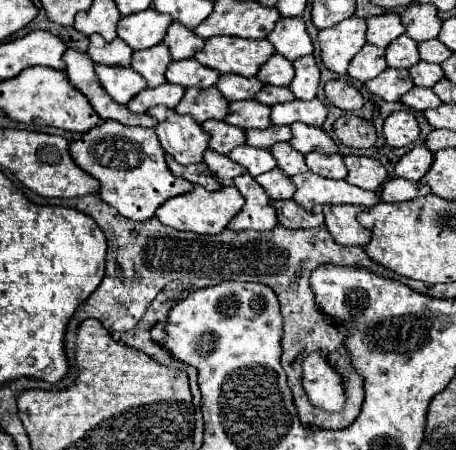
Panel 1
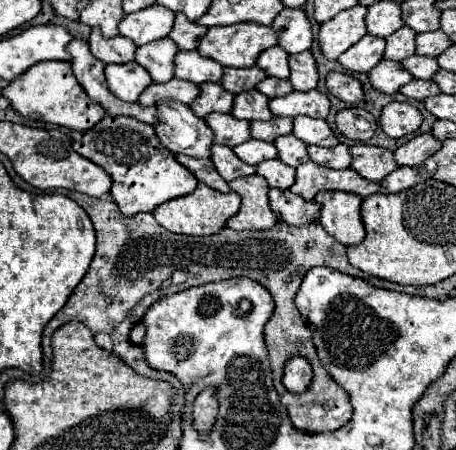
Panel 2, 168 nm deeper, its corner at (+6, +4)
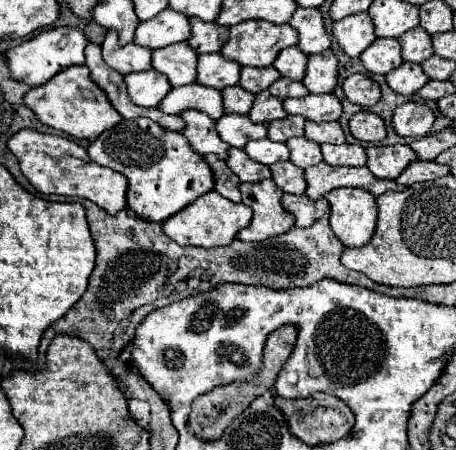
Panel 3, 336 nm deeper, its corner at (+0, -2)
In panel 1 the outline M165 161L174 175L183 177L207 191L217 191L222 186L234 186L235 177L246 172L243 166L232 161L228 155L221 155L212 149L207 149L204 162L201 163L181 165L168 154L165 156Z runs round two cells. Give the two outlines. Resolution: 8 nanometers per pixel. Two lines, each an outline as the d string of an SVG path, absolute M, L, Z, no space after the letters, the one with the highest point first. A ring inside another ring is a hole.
M207 149L204 154L204 162L221 186L234 186L235 177L244 175L246 169L235 163L228 155L221 155L212 149Z
M166 154L165 161L169 166L169 170L178 176L191 181L196 186L201 186L207 191L217 191L221 189L221 183L217 181L214 173L209 170L208 165L205 162L195 163L192 165L181 165L178 161L175 161L171 155Z

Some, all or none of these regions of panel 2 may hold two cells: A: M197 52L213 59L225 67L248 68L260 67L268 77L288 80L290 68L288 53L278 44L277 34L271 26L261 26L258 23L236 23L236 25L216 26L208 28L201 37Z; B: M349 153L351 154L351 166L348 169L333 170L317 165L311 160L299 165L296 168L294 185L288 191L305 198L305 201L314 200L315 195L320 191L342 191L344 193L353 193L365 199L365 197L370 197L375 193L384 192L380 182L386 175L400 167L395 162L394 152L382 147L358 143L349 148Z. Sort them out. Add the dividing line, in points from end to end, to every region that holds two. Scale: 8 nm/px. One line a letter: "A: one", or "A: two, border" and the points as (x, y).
A: two, border (277, 44), (267, 48), (256, 59), (256, 65)
B: two, border (350, 168), (354, 169), (366, 180), (373, 180), (379, 183)

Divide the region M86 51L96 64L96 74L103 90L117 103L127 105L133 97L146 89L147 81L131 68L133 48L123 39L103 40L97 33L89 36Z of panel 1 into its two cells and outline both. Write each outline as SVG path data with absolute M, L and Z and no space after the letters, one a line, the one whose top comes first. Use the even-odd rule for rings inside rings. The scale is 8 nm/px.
M95 33L89 36L89 40L86 53L95 61L95 64L110 67L131 67L133 48L129 47L120 37L107 42L103 40L103 36Z
M96 64L95 69L103 90L121 105L127 105L148 87L147 81L131 67Z

